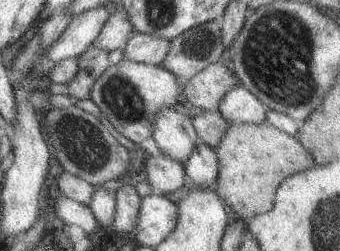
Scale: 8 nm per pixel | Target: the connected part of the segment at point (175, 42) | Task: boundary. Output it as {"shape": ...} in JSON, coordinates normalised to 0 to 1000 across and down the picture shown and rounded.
{"shape":[[[635,72],[512,143],[471,259],[521,311],[562,311],[609,259],[650,235],[659,183],[647,112],[650,76]]]}

